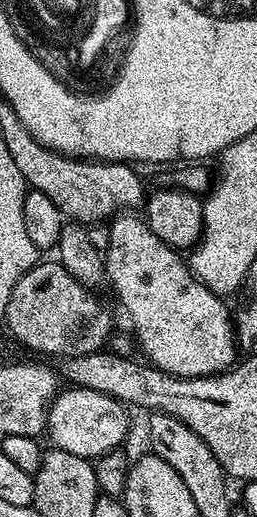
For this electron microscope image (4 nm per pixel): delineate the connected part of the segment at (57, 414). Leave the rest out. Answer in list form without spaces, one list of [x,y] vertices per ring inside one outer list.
[[[66,388],[54,395],[53,402],[47,412],[46,430],[55,447],[64,452],[72,452],[72,456],[97,460],[105,454],[119,449],[130,430],[130,418],[127,407],[117,402],[112,396],[101,394],[95,390]]]

